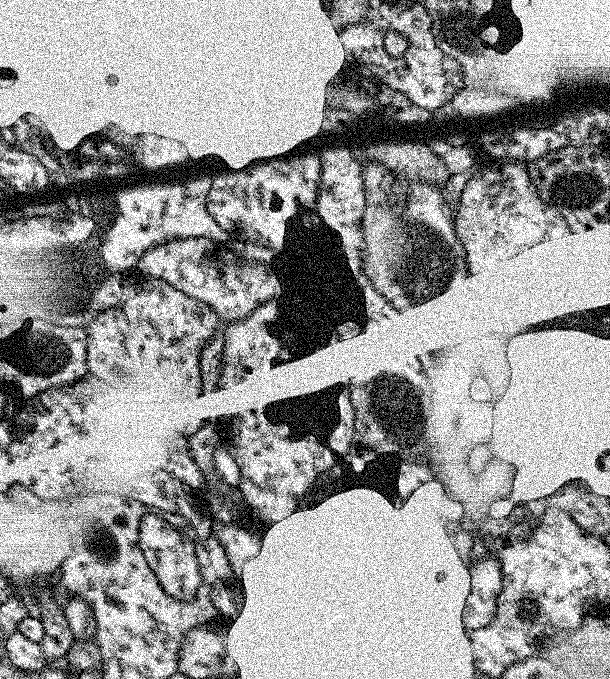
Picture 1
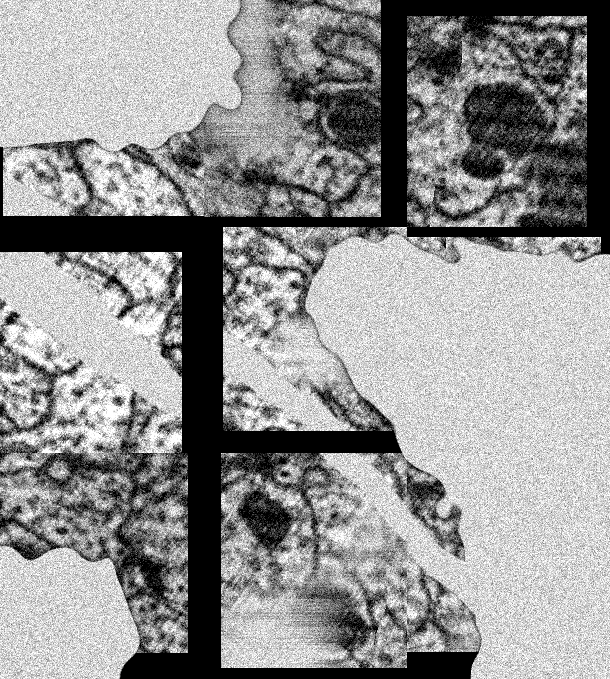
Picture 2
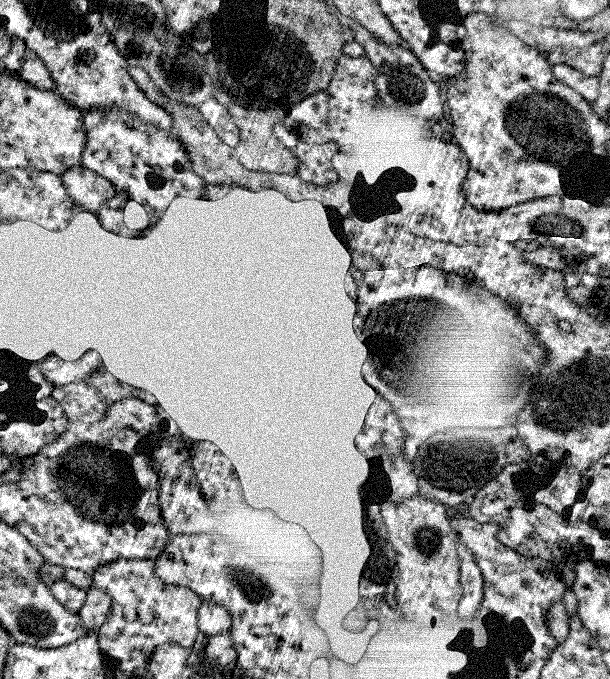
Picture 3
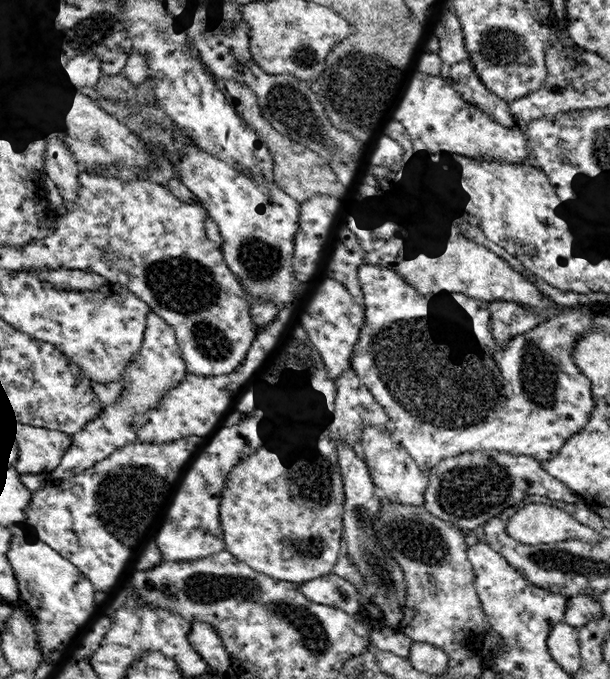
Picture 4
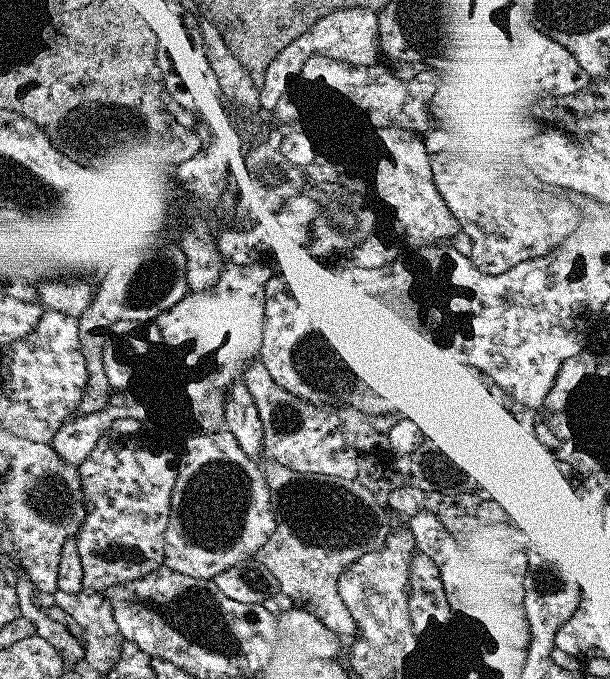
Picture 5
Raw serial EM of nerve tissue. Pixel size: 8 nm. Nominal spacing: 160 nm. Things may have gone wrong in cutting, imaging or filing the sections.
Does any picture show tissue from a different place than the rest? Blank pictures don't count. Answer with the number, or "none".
none

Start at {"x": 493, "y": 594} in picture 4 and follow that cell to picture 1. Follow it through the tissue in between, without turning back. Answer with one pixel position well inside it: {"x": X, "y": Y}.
{"x": 562, "y": 574}

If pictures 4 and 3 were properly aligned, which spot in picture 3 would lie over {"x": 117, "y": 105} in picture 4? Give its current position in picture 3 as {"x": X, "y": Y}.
{"x": 13, "y": 94}

